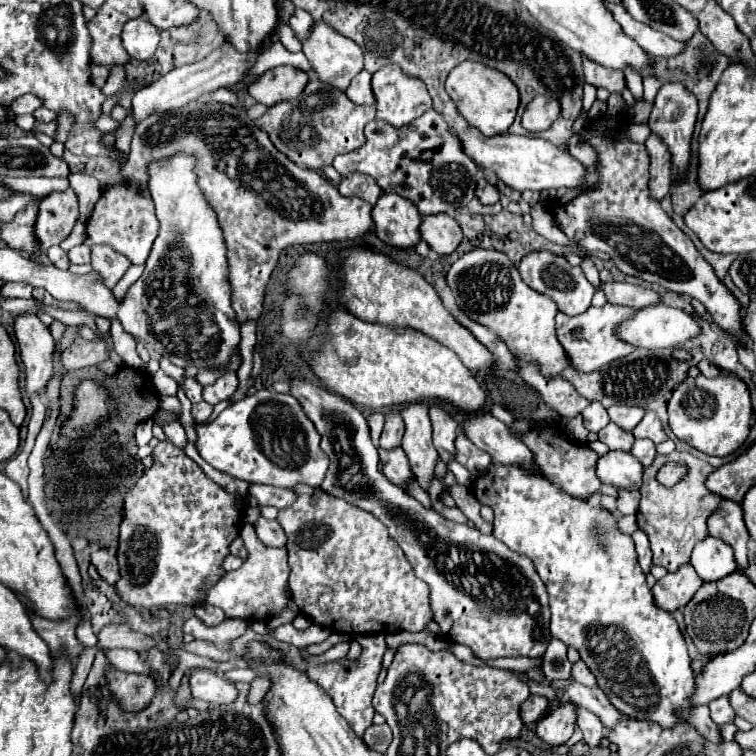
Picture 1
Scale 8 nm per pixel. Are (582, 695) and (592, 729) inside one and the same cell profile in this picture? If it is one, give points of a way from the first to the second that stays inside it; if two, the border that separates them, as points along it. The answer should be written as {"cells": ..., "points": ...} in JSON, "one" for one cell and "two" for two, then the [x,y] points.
{"cells":"two","points":[[572,703],[575,702],[578,706],[581,705],[582,708],[594,713],[601,720],[606,732]]}

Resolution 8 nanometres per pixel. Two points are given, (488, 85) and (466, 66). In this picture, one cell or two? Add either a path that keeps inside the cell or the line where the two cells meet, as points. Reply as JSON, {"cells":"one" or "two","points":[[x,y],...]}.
{"cells":"one","points":[[471,77]]}

